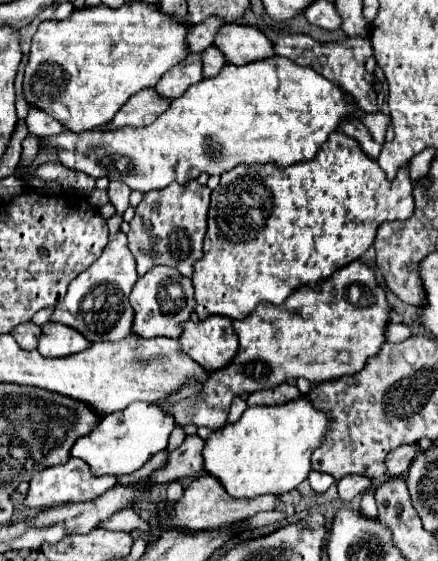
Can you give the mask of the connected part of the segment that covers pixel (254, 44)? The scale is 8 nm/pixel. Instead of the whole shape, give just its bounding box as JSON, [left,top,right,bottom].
[213,24,273,64]

